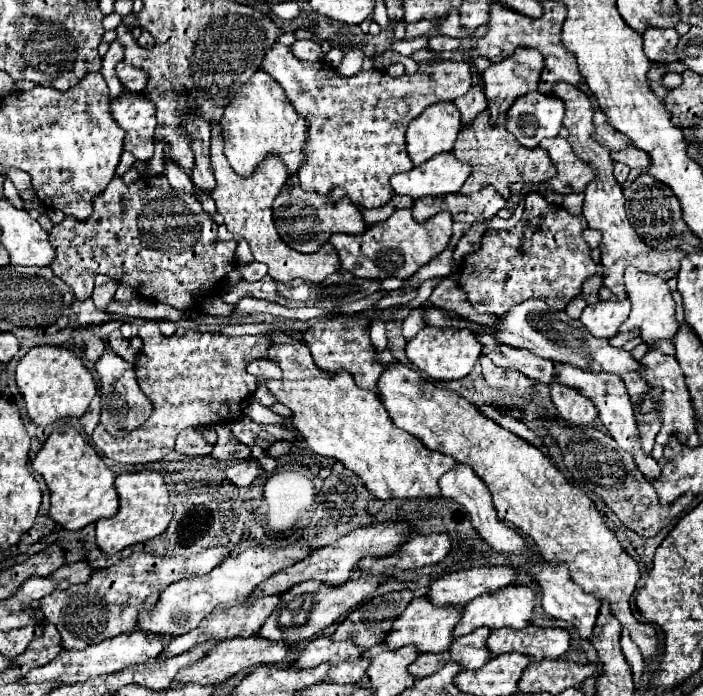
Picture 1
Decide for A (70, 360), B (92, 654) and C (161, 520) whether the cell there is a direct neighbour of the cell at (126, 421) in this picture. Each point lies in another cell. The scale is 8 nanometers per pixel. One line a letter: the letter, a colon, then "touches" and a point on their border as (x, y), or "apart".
A: touches (97, 381)
B: apart
C: apart

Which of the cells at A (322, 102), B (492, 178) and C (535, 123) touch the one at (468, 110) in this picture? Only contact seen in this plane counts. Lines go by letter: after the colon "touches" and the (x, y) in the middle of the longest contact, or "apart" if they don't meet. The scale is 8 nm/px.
A: touches (465, 93)
B: touches (475, 116)
C: apart

